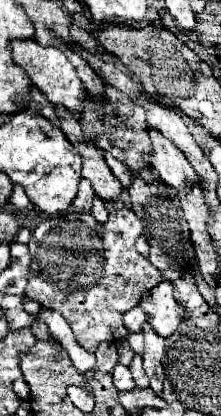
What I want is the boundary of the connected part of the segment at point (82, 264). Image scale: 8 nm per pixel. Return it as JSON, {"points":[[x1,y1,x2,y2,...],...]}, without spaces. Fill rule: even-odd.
{"points":[[119,209,109,213,109,221,103,225,97,223,91,213,63,213,57,217,49,217,33,231,29,241,31,267,25,293,37,299,45,309,61,313,73,329,75,341,89,353,95,353,95,349,103,341,123,341,129,333,123,325,123,313,137,307,145,291,163,281,161,271,155,269,149,259,145,259,135,249,135,241,141,235,143,223,139,217,135,217,131,209]]}

